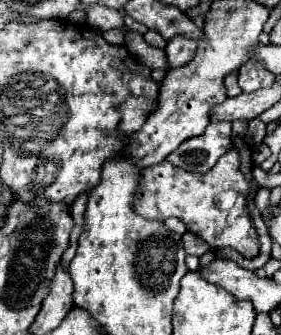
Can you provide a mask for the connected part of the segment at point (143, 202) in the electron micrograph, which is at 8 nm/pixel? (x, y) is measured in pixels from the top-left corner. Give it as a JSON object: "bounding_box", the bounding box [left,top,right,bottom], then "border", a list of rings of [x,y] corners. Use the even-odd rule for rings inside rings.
{"bounding_box":[134,148,260,258],"border":[[[236,148],[226,152],[208,174],[194,174],[180,170],[170,162],[160,162],[142,170],[134,212],[148,220],[166,220],[170,216],[180,218],[190,232],[204,238],[212,248],[218,250],[230,246],[244,258],[254,258],[260,252],[260,242],[252,218],[246,210],[248,190],[250,184],[240,172],[240,154]],[[220,206],[230,208],[222,210]]]}

